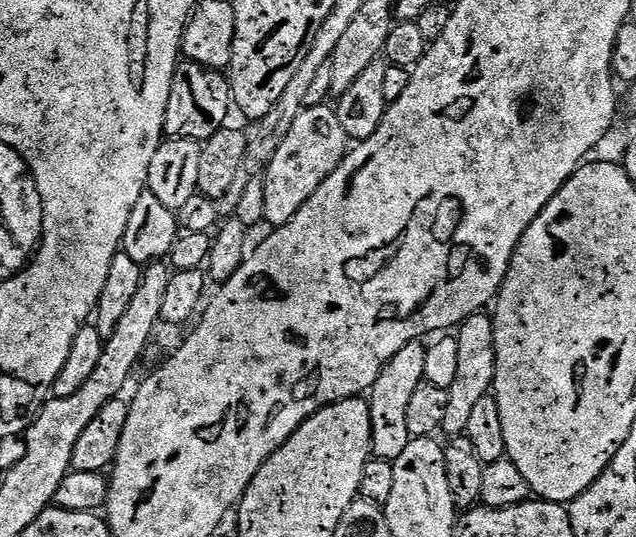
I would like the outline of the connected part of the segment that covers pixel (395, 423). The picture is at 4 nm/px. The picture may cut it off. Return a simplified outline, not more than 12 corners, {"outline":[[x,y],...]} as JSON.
{"outline":[[405,345],[369,392],[371,450],[394,461],[411,444],[407,414],[427,347]]}

